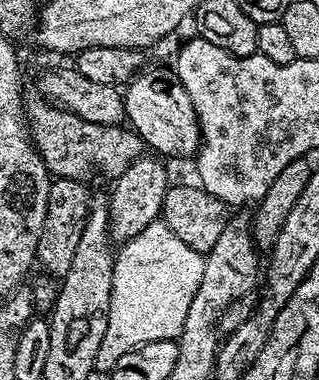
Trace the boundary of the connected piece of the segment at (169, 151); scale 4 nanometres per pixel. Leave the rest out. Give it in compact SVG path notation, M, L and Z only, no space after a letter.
M152 68L149 72L140 72L125 87L124 114L131 131L148 144L153 153L161 157L186 156L195 149L198 142L199 129L195 112L187 98L183 86L174 79L173 73L164 68Z

